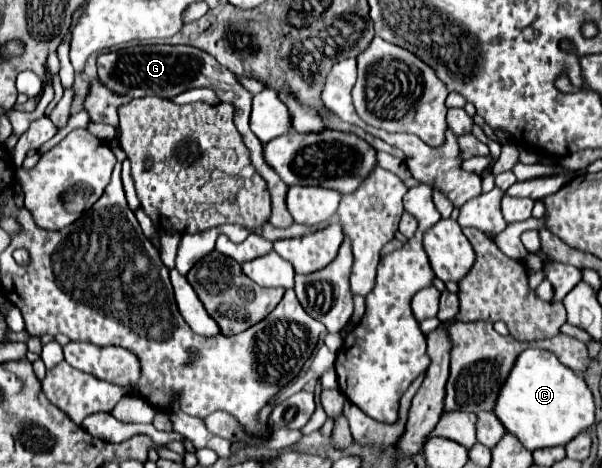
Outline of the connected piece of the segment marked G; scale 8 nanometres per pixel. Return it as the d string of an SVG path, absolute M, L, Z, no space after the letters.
M136 45L136 47L126 47L122 51L114 51L114 53L104 53L98 57L96 61L98 65L98 77L104 81L104 85L108 85L114 93L124 93L130 97L146 97L146 95L158 95L158 97L174 97L176 93L182 93L186 89L192 87L208 87L212 89L220 101L230 103L234 107L234 123L238 133L242 135L244 145L250 151L250 163L252 167L262 175L262 179L268 185L270 197L272 197L272 215L270 215L270 223L274 227L288 227L292 225L292 217L284 205L284 197L288 191L288 185L284 185L284 181L280 181L280 177L276 173L272 173L272 169L268 169L268 165L264 165L262 159L262 143L256 141L256 137L252 137L252 131L248 129L248 109L252 105L252 93L248 93L238 81L236 77L224 69L216 59L212 59L208 53L204 53L202 49L196 47L184 47L184 45Z

